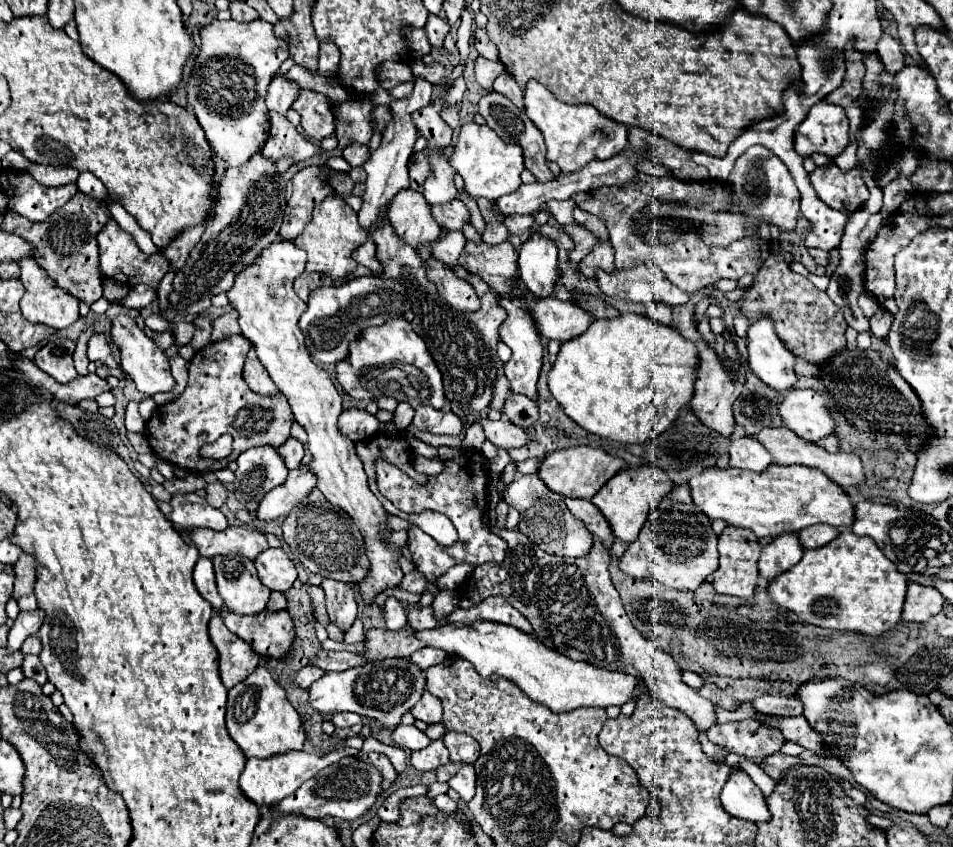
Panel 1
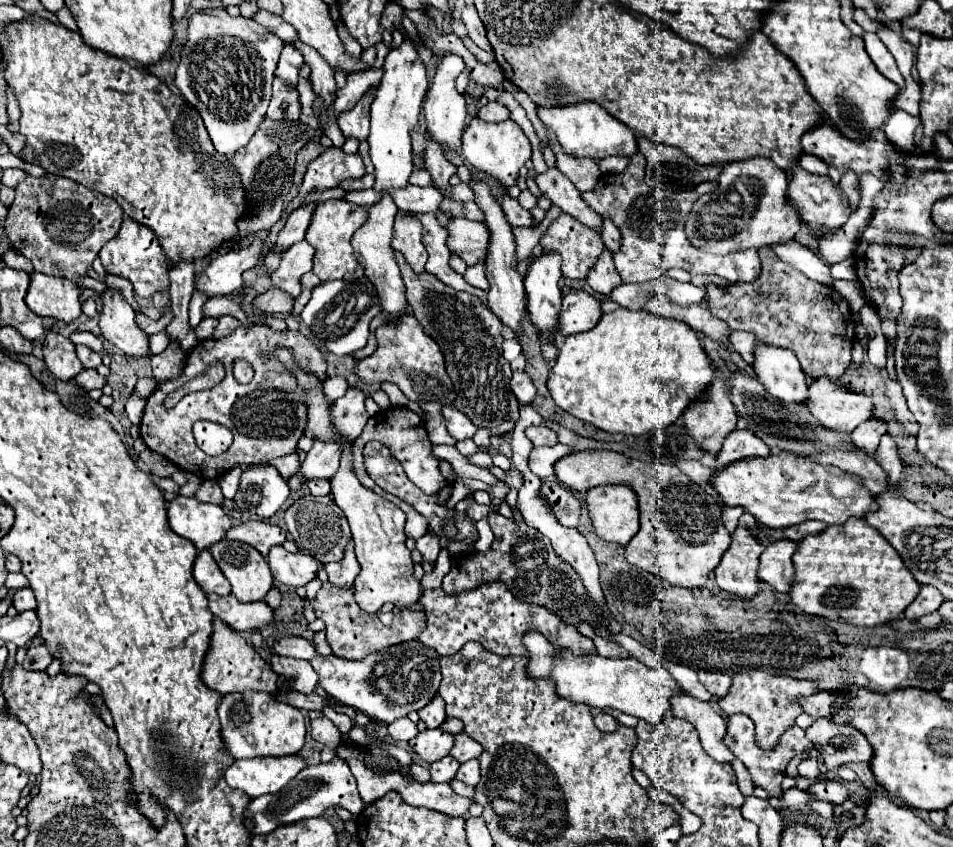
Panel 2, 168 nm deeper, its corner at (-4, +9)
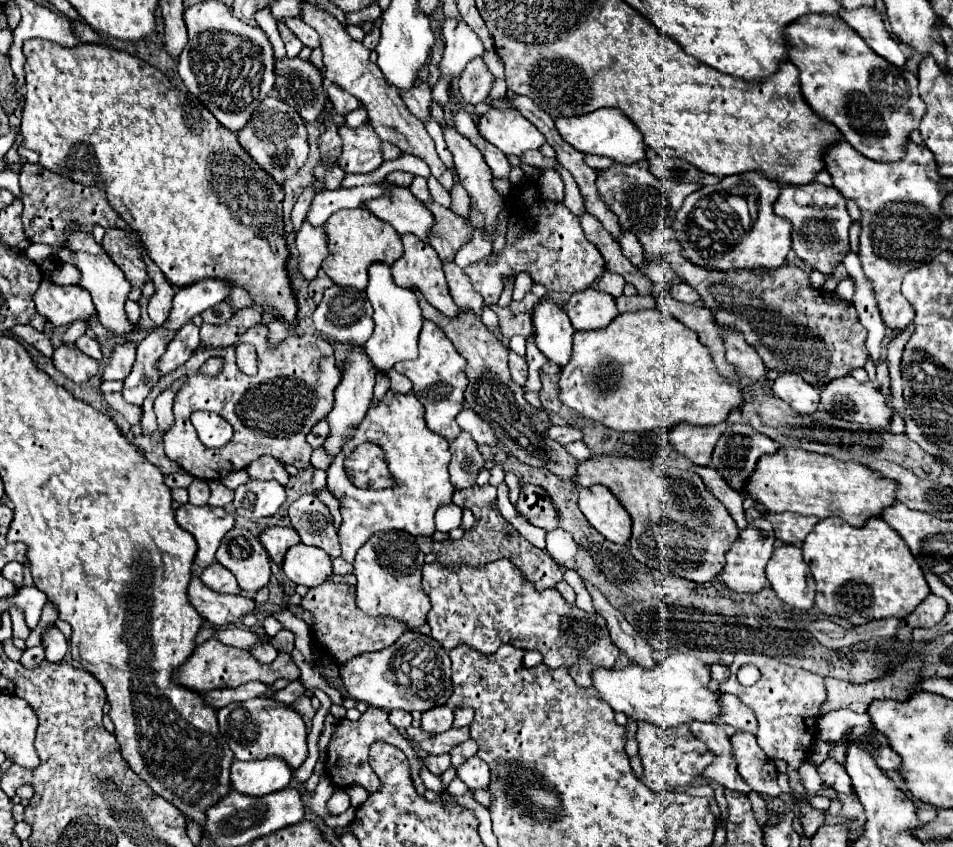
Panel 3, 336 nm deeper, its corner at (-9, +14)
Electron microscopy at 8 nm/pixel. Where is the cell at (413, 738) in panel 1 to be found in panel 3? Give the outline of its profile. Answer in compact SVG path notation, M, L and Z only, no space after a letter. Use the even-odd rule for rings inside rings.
M396 710L396 712L390 712L388 720L390 720L398 730L404 732L404 730L412 724L412 714L410 714L410 712L400 712L400 710Z

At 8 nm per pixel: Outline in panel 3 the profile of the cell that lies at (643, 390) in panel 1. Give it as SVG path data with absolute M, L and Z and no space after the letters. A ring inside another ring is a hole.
M658 308L654 310L640 310L640 312L628 312L628 314L620 314L614 318L612 324L608 324L606 328L600 328L600 330L590 330L590 332L574 332L574 348L572 348L572 358L568 362L568 366L562 368L560 372L560 400L574 408L576 412L580 412L582 416L586 418L592 418L596 422L602 422L604 426L612 428L612 430L620 430L620 432L650 432L650 430L658 430L658 428L664 428L664 430L670 430L674 428L676 424L690 424L690 426L712 426L712 424L720 424L728 418L728 414L734 410L734 408L740 408L744 404L744 398L742 398L742 392L740 392L740 384L728 384L716 370L716 364L712 362L712 356L708 352L708 348L698 340L696 332L692 332L690 328L686 328L684 324L680 324L678 320L674 320L672 316L666 316L662 314ZM608 366L610 372L608 372L608 382L610 386L606 390L600 390L594 382L592 382L592 374L594 374L594 380L602 374L602 368Z

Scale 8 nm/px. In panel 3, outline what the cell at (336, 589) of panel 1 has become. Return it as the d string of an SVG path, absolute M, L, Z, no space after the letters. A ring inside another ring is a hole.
M388 390L384 394L384 398L378 402L378 406L370 408L362 420L362 424L356 426L356 432L348 438L348 442L344 444L342 452L336 454L334 462L330 464L330 468L326 470L328 476L328 490L334 494L334 498L340 502L340 512L342 512L342 526L340 526L340 546L342 546L342 558L346 562L354 562L354 556L358 552L358 548L376 532L386 532L386 530L404 530L412 536L432 536L434 534L434 514L440 506L450 504L452 502L452 494L454 488L450 484L450 475L448 466L450 464L450 449L448 440L444 440L442 436L436 436L434 432L430 432L424 424L424 406L418 402L418 398L408 392L408 394L398 394ZM364 442L372 442L376 446L380 446L384 450L384 462L388 464L388 472L394 480L394 484L390 488L384 490L360 490L356 488L346 472L344 472L344 458L346 454L350 454L356 446L364 444Z

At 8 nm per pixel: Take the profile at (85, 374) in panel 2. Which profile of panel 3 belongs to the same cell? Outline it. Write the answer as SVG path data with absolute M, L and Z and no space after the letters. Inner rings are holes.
M116 344L110 352L110 360L104 368L104 380L124 380L136 360L136 344Z

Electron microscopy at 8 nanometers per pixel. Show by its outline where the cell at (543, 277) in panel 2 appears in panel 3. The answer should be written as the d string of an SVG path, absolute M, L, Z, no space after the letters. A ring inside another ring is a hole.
M542 302L532 314L536 326L536 346L554 364L564 368L572 352L574 328L568 314L554 302Z

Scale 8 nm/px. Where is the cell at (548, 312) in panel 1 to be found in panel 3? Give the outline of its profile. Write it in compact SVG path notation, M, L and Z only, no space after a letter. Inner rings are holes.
M586 288L572 294L566 304L566 312L574 330L606 328L618 316L614 298L596 288Z

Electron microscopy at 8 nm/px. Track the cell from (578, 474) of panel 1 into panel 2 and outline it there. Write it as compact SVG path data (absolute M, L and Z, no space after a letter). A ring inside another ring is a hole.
M575 451L555 463L555 477L573 491L585 493L597 485L625 483L637 491L641 529L625 547L631 565L655 573L677 587L703 587L719 565L731 543L731 535L721 521L721 505L677 467L643 463L615 451Z

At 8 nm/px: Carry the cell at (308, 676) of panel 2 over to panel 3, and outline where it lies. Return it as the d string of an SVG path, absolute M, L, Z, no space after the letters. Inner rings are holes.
M258 642L254 646L248 648L248 652L260 660L260 662L272 662L276 656L278 656L278 650L272 646L272 644L266 644L266 642Z

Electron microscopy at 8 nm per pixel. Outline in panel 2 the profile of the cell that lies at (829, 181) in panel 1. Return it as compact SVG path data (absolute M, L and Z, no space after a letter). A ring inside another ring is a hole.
M793 165L793 175L791 175L791 185L789 185L789 191L787 191L787 199L799 209L801 219L811 225L811 233L815 233L815 235L821 229L841 227L851 215L849 199L841 193L837 183L833 183L829 177L813 175L813 173L805 171L801 165Z

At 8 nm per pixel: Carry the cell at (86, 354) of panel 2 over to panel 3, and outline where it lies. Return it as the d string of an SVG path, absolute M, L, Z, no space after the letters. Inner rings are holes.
M84 334L84 336L80 336L80 338L76 340L76 348L78 348L80 352L84 352L86 356L94 358L94 360L102 360L102 352L100 352L98 342L96 342L96 340L92 340L92 338L88 338L86 334Z

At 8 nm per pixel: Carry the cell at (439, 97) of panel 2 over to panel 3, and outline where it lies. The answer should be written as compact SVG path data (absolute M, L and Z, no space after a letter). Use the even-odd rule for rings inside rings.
M444 18L442 24L442 36L444 36L444 58L440 62L440 82L432 88L432 100L440 104L442 108L450 108L450 82L454 76L458 76L464 66L480 56L480 38L472 32L472 28L462 18Z

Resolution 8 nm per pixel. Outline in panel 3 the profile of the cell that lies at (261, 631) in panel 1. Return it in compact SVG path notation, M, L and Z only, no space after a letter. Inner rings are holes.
M194 574L188 584L188 600L190 604L194 604L196 612L214 626L234 624L244 614L250 614L256 608L254 600L250 598L244 598L240 594L236 596L218 594L206 588L204 582L198 578L198 574Z

